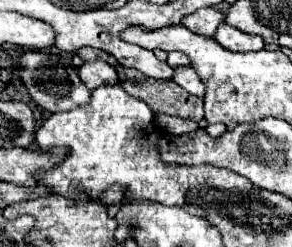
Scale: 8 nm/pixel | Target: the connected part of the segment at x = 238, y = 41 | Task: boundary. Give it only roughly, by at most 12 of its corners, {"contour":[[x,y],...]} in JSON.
{"contour":[[222,23],[214,39],[230,51],[260,51],[264,41]]}

